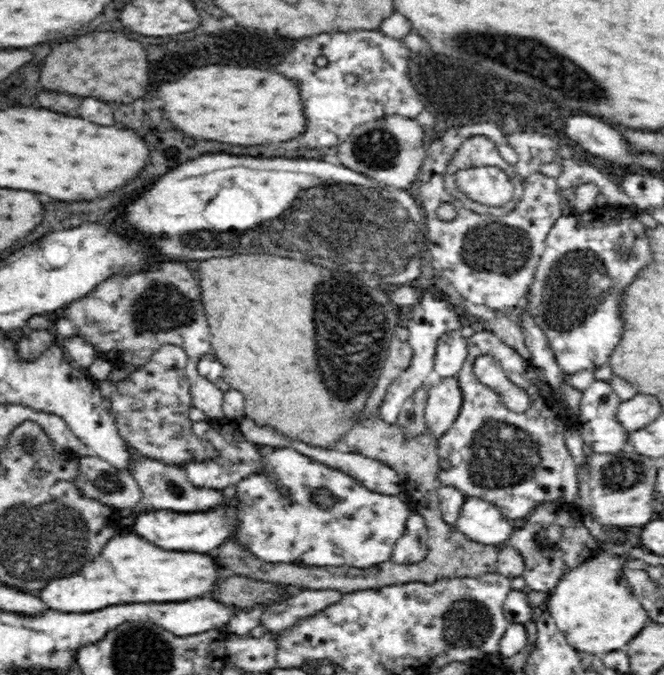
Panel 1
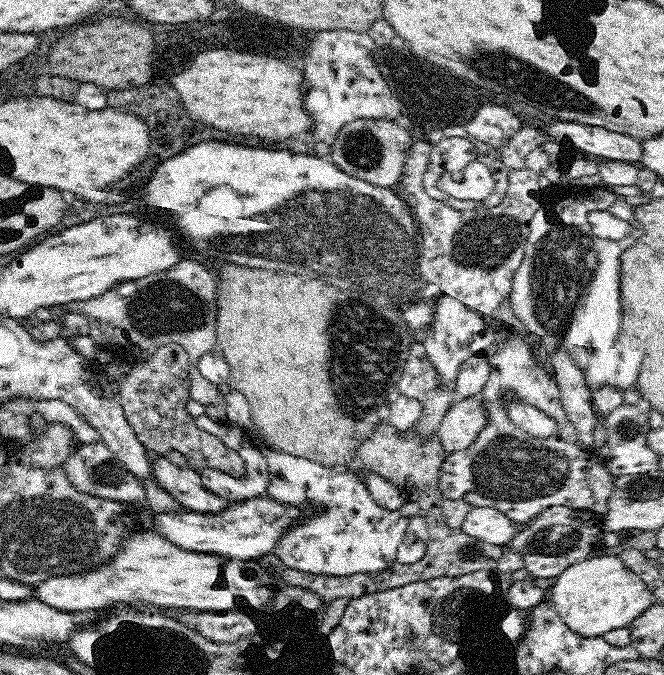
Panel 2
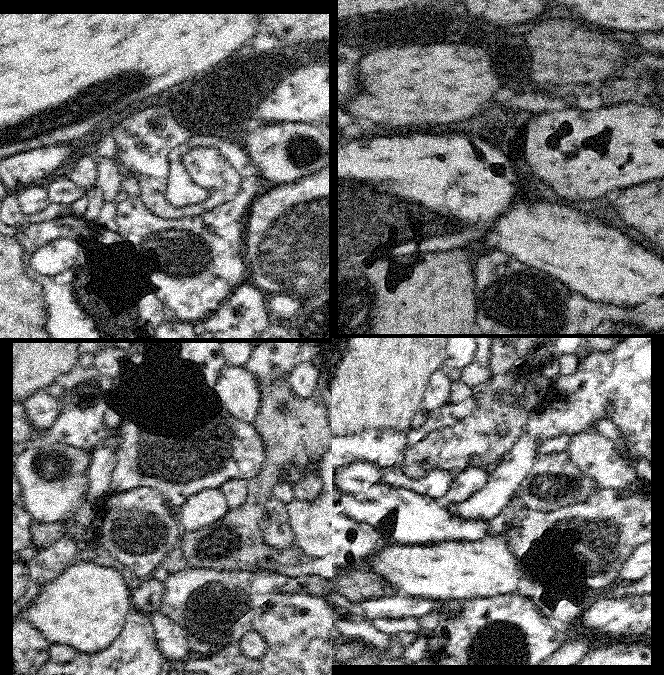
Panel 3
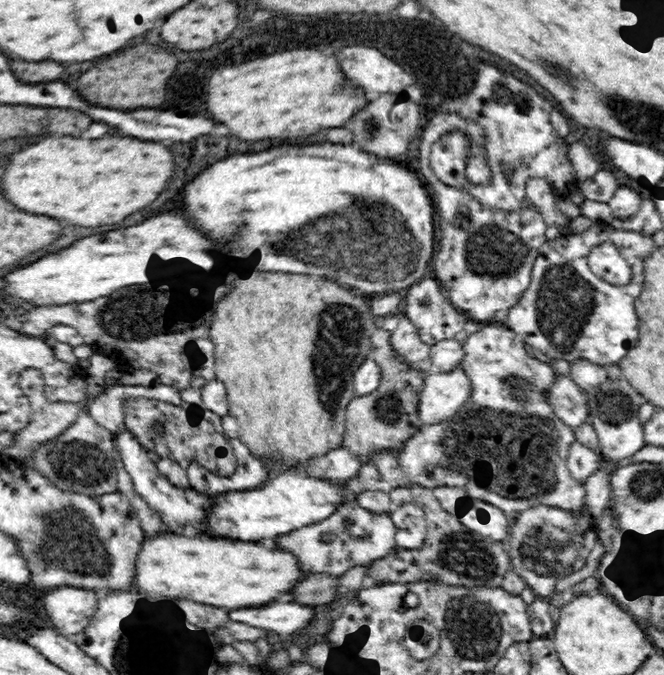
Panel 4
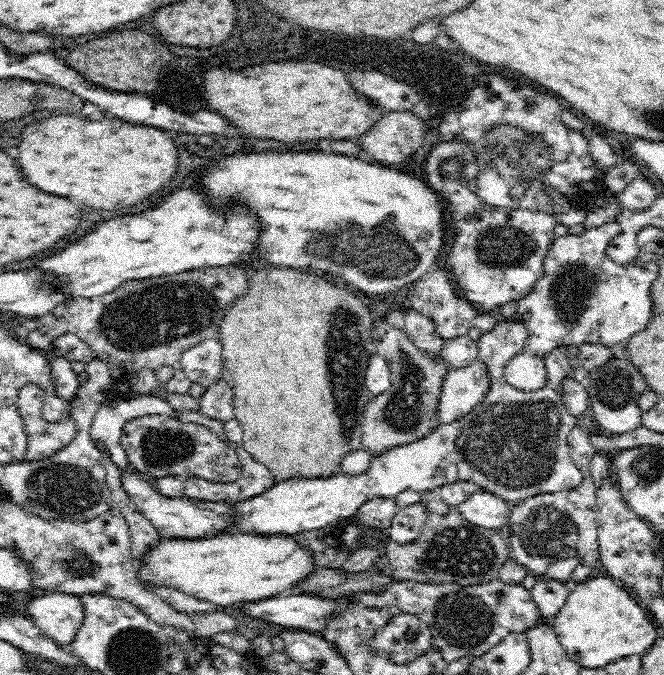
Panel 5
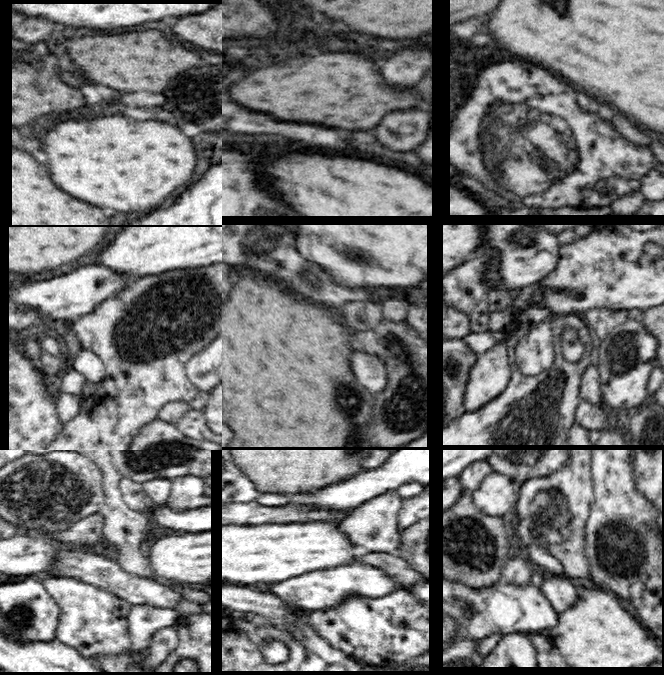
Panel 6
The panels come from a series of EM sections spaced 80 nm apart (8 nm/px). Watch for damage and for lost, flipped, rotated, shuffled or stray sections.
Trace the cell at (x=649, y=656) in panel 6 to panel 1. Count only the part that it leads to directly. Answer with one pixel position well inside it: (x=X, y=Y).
(x=594, y=606)

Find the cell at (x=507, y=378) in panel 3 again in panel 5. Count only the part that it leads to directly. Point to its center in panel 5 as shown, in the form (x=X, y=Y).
(x=158, y=447)

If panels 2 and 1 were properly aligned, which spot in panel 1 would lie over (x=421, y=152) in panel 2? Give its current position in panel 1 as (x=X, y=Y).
(x=438, y=147)

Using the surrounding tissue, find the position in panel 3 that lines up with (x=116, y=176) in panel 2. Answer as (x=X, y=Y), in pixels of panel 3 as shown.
(x=554, y=177)

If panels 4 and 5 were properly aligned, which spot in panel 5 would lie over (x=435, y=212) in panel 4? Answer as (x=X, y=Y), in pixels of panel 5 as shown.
(x=437, y=215)

